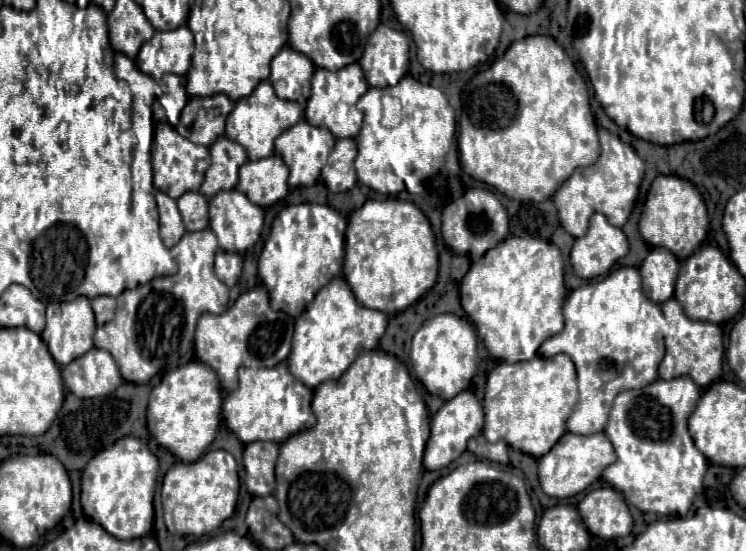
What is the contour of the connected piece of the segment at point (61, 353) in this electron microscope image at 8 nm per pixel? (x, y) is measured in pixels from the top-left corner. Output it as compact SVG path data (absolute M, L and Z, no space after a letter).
M77 297L69 303L47 305L47 325L41 333L41 339L47 343L53 359L59 365L67 365L79 355L85 355L93 347L93 333L95 333L95 317L87 297Z

